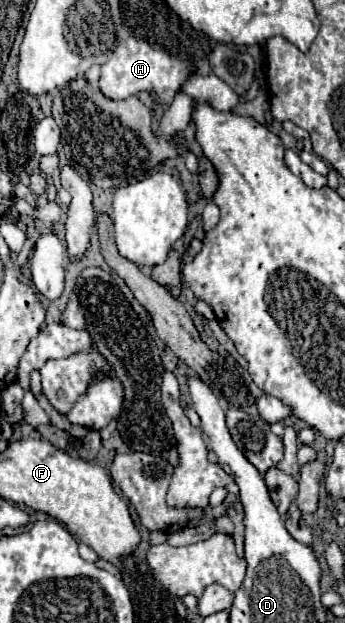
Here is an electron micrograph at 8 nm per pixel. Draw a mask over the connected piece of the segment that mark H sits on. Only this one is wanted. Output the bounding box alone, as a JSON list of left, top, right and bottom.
[98,37,194,105]

